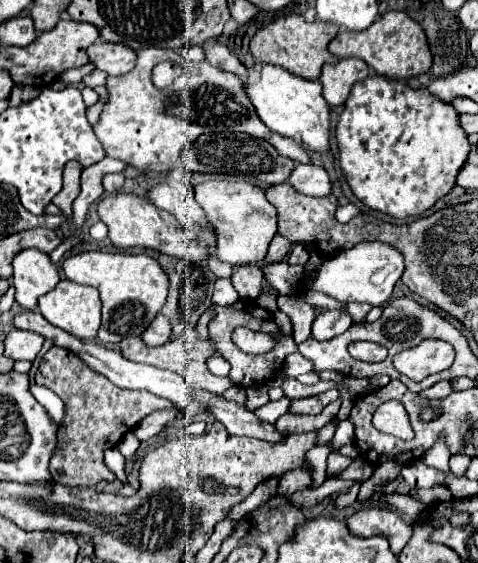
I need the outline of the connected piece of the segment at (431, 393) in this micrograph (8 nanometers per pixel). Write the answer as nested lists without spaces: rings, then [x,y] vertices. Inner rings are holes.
[[[436,382],[436,384],[430,386],[428,390],[418,392],[418,396],[424,398],[424,400],[434,400],[434,398],[444,398],[444,396],[448,396],[450,392],[452,392],[452,388],[450,388],[448,382]]]

